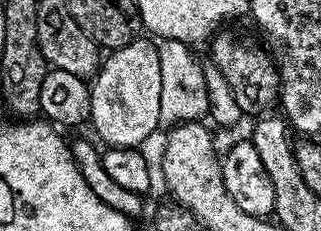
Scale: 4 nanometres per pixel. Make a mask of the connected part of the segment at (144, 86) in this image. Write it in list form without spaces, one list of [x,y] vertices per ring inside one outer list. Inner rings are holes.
[[[139,36],[131,44],[110,51],[94,75],[90,85],[92,98],[89,122],[108,147],[142,147],[142,143],[162,123],[159,47],[151,41],[148,37]]]

